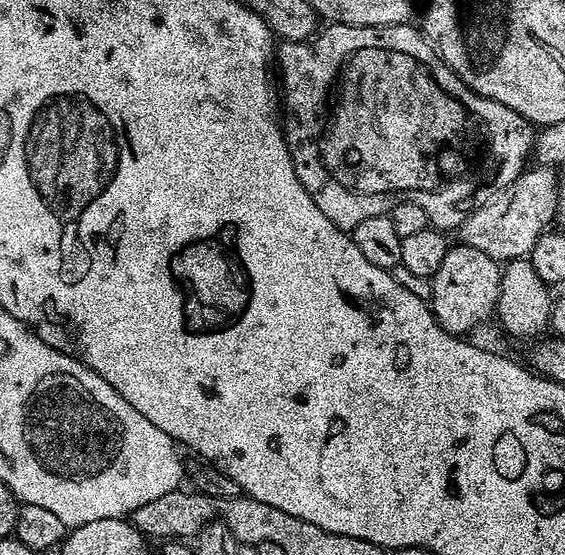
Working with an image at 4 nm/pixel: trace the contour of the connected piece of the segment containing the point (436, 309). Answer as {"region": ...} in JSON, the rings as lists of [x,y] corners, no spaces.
{"region":[[[458,242],[450,246],[447,257],[443,257],[431,280],[431,306],[441,328],[452,335],[465,337],[470,334],[468,331],[475,330],[480,323],[487,322],[489,318],[492,320],[501,292],[502,270],[502,264],[498,260],[487,257],[487,253],[473,249],[471,245]]]}

